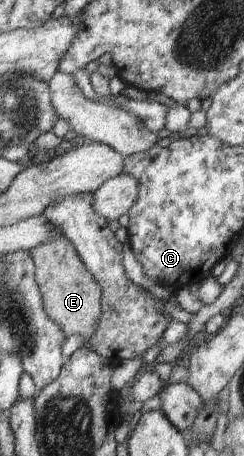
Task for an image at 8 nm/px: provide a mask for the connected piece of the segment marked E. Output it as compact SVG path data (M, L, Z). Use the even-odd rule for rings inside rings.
M56 228L53 237L47 243L33 247L29 253L35 265L35 281L41 291L45 313L65 331L65 337L81 335L89 342L101 316L101 291L81 262L75 247Z

